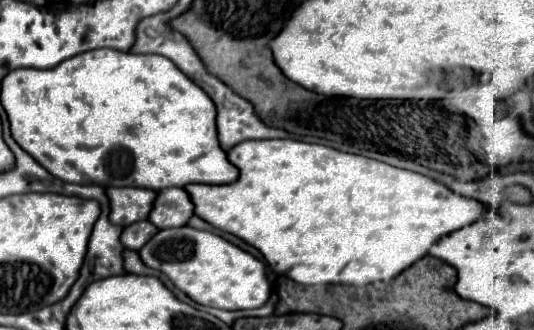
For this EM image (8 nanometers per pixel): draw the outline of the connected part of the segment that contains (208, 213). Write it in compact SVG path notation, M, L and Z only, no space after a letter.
M248 140L236 144L228 152L228 160L240 170L236 182L224 186L188 184L188 188L184 188L196 206L194 212L214 228L236 234L244 242L256 246L274 274L288 276L298 284L332 282L366 286L372 282L388 282L428 256L430 248L448 236L448 232L474 224L488 212L484 202L464 198L446 184L424 174L394 168L358 154L346 154L322 144Z

